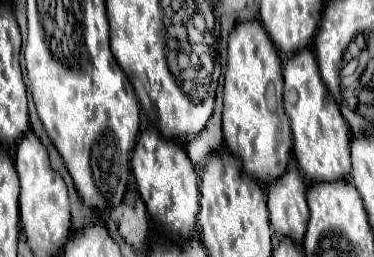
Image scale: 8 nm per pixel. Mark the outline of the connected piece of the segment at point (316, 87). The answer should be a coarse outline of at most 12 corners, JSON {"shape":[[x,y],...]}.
{"shape":[[310,49],[284,65],[294,157],[314,183],[350,175],[350,129]]}

